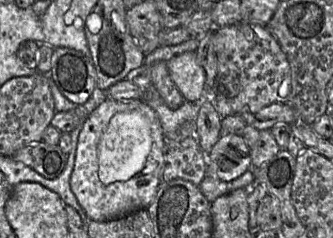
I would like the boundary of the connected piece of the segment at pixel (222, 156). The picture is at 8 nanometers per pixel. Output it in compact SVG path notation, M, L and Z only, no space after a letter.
M222 133L206 155L206 176L232 181L252 165L250 149L240 135Z

